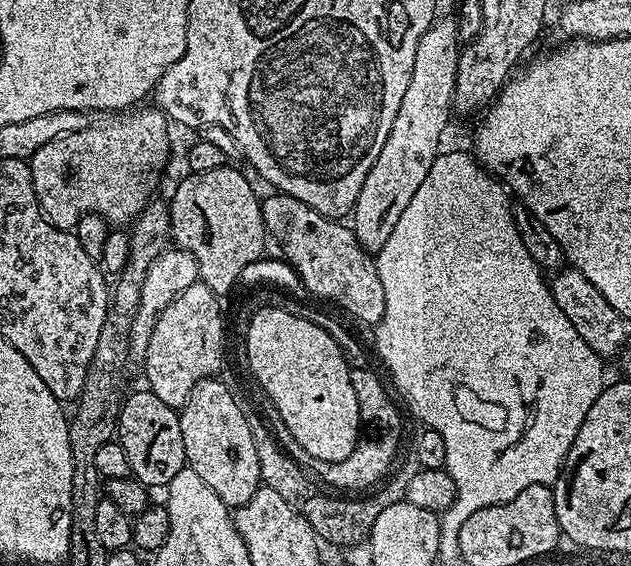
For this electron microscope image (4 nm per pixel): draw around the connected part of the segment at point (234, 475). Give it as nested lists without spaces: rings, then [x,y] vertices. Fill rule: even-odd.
[[[219,376],[207,377],[202,379],[190,391],[190,399],[179,410],[180,426],[182,427],[182,443],[186,447],[186,465],[187,468],[193,469],[206,487],[222,499],[229,507],[239,507],[245,505],[262,488],[258,454],[254,449],[253,436],[250,435],[250,426],[246,421],[246,415],[241,412],[236,402],[237,394],[228,390],[228,385],[220,381]]]

